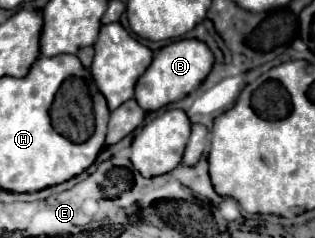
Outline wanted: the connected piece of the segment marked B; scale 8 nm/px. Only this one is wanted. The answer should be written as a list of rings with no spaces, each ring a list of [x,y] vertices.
[[[181,39],[181,41],[169,43],[163,49],[159,49],[153,63],[147,67],[147,73],[139,77],[135,85],[135,101],[145,111],[157,111],[169,103],[175,103],[187,97],[189,93],[193,93],[209,75],[211,67],[213,67],[213,53],[203,41]]]

